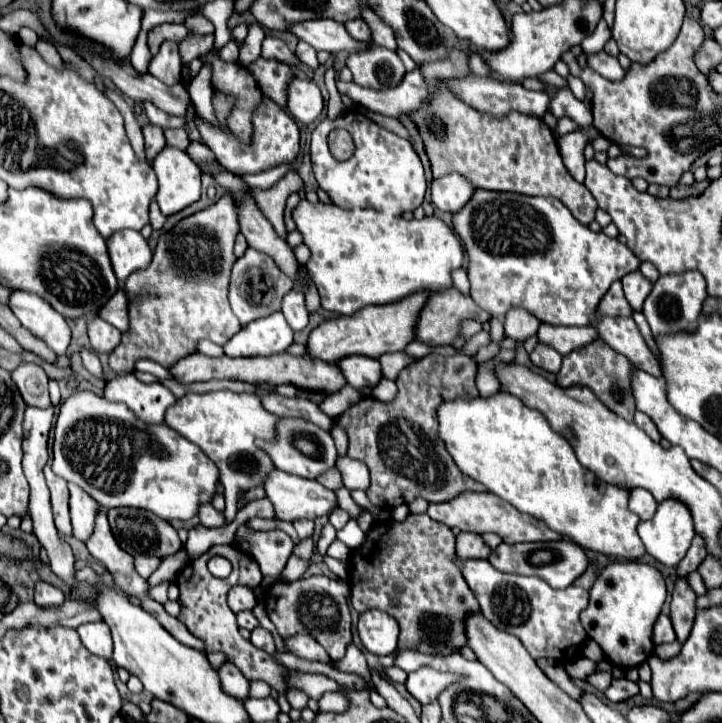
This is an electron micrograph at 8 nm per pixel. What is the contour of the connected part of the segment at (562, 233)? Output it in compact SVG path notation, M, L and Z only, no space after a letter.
M476 190L476 194L472 196L472 200L470 200L460 212L454 214L454 232L462 238L462 244L464 244L466 254L468 254L468 278L470 278L470 284L472 284L470 296L472 296L472 300L474 300L482 310L486 310L490 316L496 316L496 318L504 320L504 316L506 316L506 312L508 312L510 308L524 308L524 310L528 310L530 314L534 314L540 322L546 322L546 324L552 324L552 326L586 326L586 324L592 324L592 326L598 328L600 338L606 340L616 352L620 352L620 354L624 354L626 358L630 358L630 362L632 362L638 370L644 370L644 372L648 372L648 374L652 374L652 376L662 376L662 368L660 368L658 360L654 358L654 354L650 352L650 348L646 346L646 342L642 340L642 336L638 334L636 324L634 324L632 318L598 318L598 316L596 316L596 306L598 306L600 298L606 294L606 290L610 288L610 284L616 282L616 280L620 280L620 278L626 276L628 272L638 270L638 266L640 266L640 260L634 256L632 250L628 250L626 244L618 242L616 238L606 236L604 232L592 232L588 226L578 224L578 220L570 214L570 210L568 210L560 200L556 200L556 198L552 198L552 196L524 196L524 194L516 194L516 192L494 192L494 190Z

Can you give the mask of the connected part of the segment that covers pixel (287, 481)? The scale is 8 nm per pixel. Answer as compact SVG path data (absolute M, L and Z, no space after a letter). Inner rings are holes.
M274 470L266 484L266 498L274 506L280 520L294 522L300 518L314 520L336 508L336 494L316 480L298 478L282 470Z

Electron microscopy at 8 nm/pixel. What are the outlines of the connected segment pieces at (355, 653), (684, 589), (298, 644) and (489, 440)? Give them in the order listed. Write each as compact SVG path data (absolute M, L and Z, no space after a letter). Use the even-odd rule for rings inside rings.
M350 644L348 650L346 650L346 656L342 660L338 660L334 664L336 670L340 672L350 672L350 674L358 674L366 680L366 684L370 684L370 670L368 670L368 664L366 664L366 658L364 654L354 646Z
M678 578L672 602L670 602L670 618L674 624L674 632L678 636L678 642L684 642L692 630L694 622L694 610L696 610L696 594L688 584L688 578Z
M296 634L294 638L286 638L284 644L286 644L288 652L292 652L298 658L330 664L330 656L326 654L326 650L322 650L322 646L318 646L318 642L306 634Z
M496 392L488 400L458 398L454 402L444 402L438 408L438 422L440 438L446 442L446 448L458 468L476 482L482 482L502 500L516 506L520 512L542 520L548 528L564 534L564 538L570 538L586 550L626 560L636 560L646 552L636 532L636 524L640 522L640 518L628 508L630 490L622 490L622 486L610 486L608 482L600 482L596 474L590 474L590 470L586 470L578 462L578 458L574 458L570 442L566 442L562 434L550 430L550 424L546 422L546 418L542 418L542 414L522 406L522 402L512 394Z

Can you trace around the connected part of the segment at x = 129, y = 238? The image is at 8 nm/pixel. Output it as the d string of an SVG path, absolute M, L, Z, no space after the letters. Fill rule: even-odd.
M120 230L118 234L112 234L106 242L114 274L120 282L124 282L134 270L146 268L152 260L148 240L140 232Z

